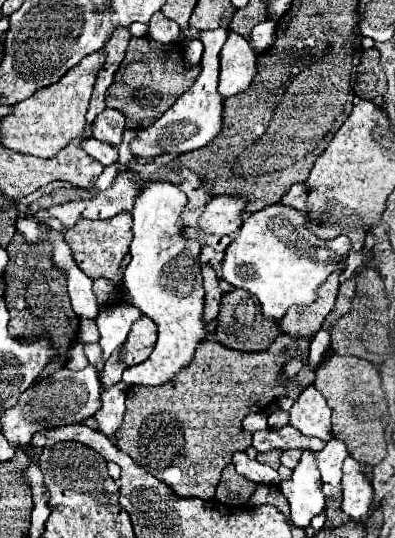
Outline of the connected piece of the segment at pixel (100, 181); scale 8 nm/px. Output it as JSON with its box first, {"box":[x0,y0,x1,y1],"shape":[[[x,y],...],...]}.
{"box":[92,164,118,191],"shape":[[[113,164],[104,169],[102,174],[96,179],[92,179],[92,185],[94,185],[94,189],[98,189],[98,191],[104,191],[104,189],[108,189],[112,183],[114,183],[114,179],[118,174],[118,166]]]}

